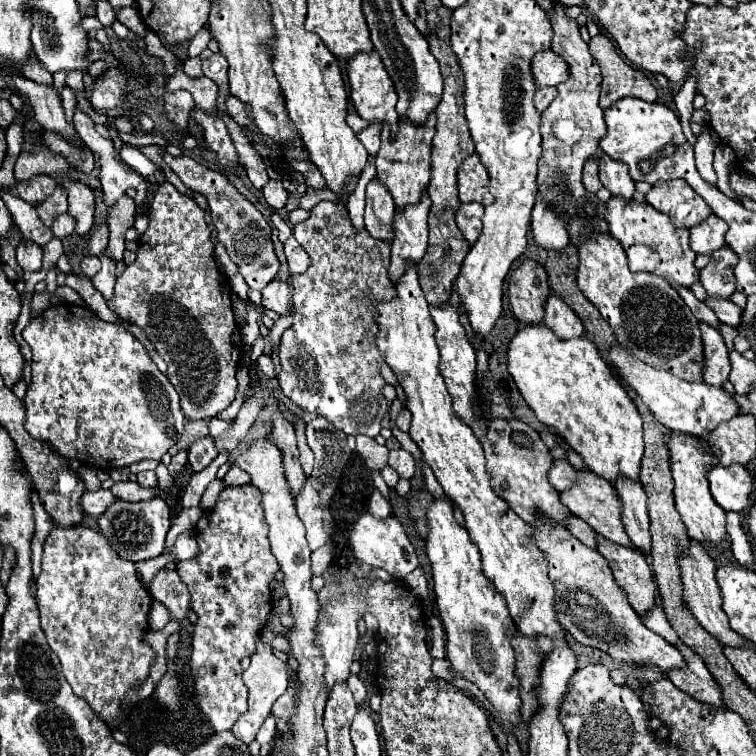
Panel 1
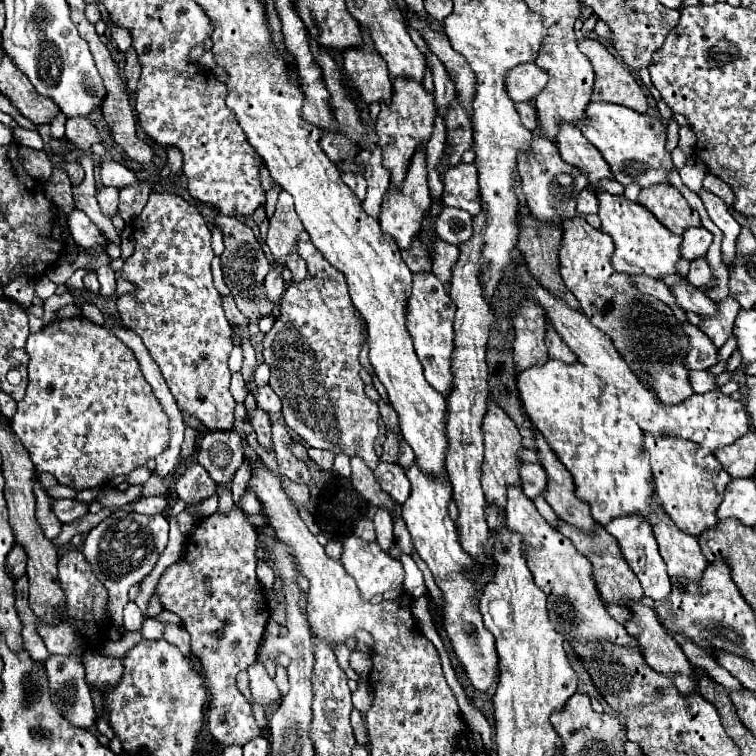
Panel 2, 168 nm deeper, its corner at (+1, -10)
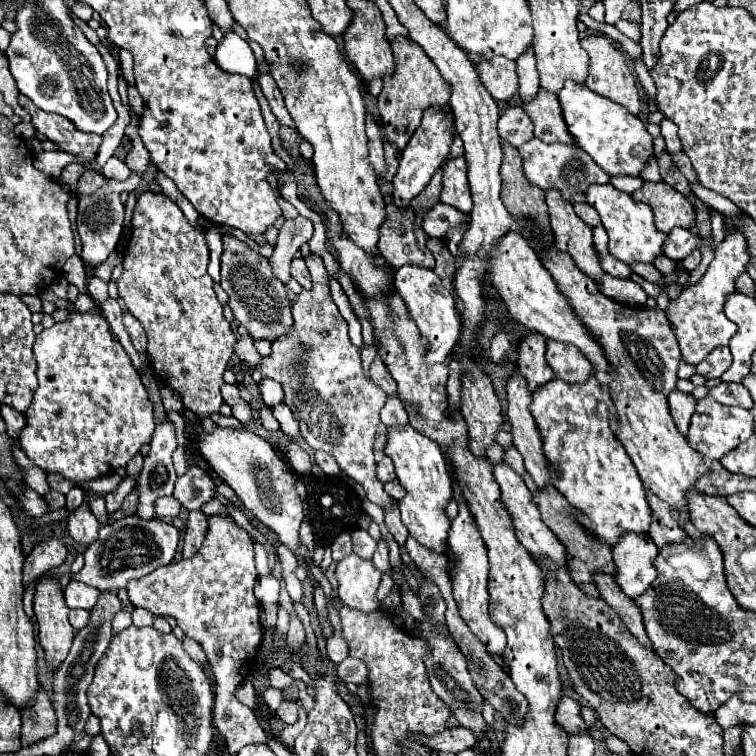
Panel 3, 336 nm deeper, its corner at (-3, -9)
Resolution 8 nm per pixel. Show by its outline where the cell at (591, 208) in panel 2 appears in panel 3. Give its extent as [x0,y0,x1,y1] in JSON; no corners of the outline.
[573,203,601,227]

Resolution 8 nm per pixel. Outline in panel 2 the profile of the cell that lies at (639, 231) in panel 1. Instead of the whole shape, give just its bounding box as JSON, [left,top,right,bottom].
[599,192,681,278]

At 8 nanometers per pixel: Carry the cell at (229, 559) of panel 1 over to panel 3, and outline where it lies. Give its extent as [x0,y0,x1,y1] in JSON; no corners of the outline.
[127,517,271,755]

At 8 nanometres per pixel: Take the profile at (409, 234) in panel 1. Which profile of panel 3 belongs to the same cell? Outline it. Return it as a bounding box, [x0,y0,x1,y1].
[393,107,453,211]

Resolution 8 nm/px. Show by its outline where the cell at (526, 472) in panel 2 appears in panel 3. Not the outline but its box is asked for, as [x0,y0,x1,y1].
[505,445,527,477]

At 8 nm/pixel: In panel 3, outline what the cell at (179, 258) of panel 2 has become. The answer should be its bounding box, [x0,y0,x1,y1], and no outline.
[117,191,237,417]

